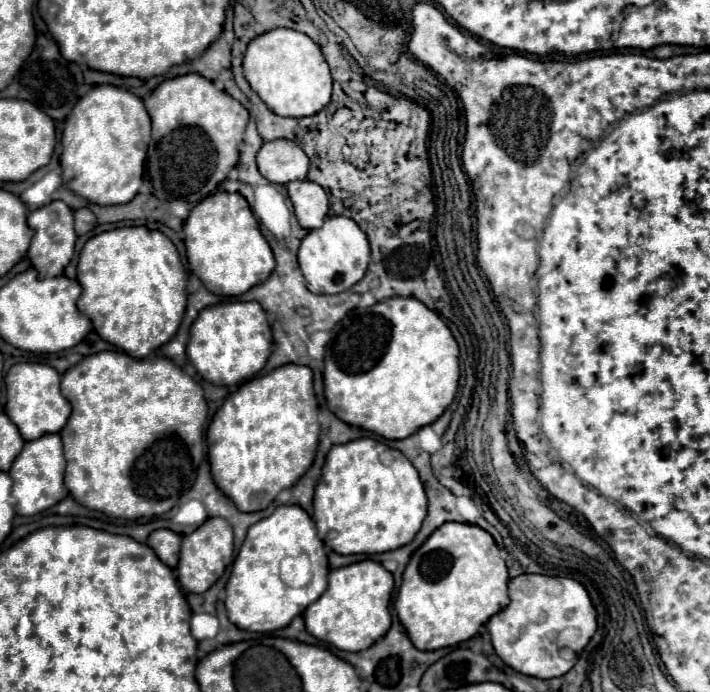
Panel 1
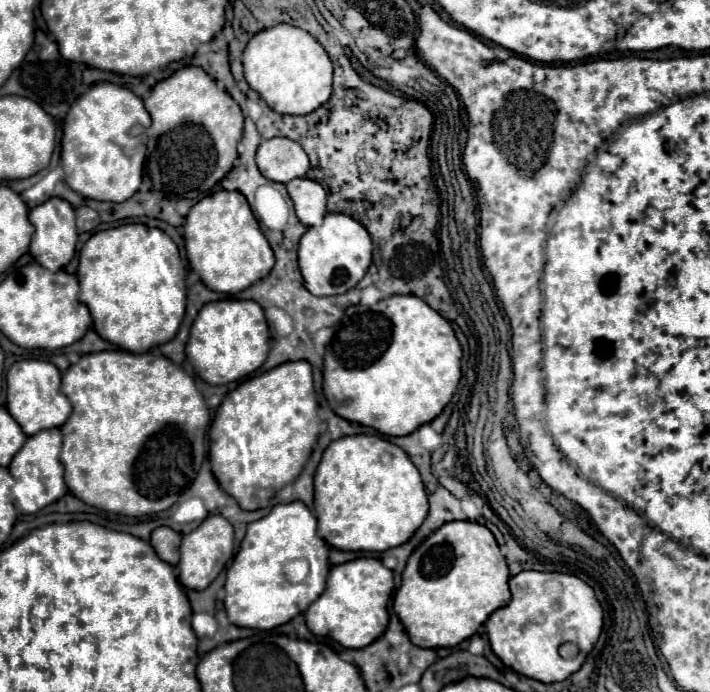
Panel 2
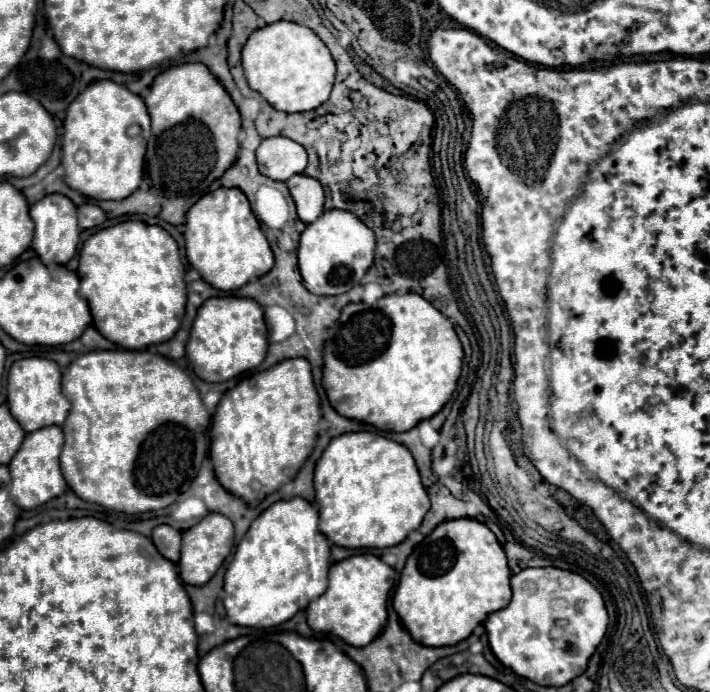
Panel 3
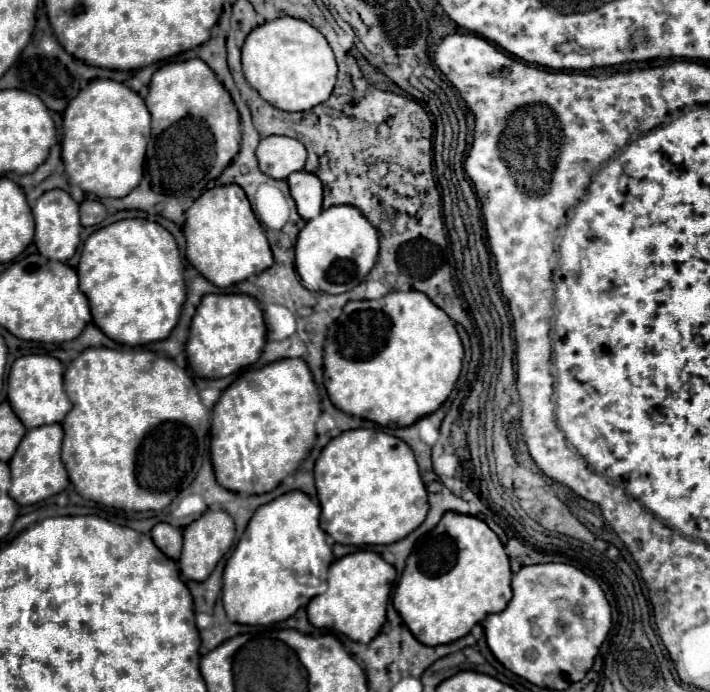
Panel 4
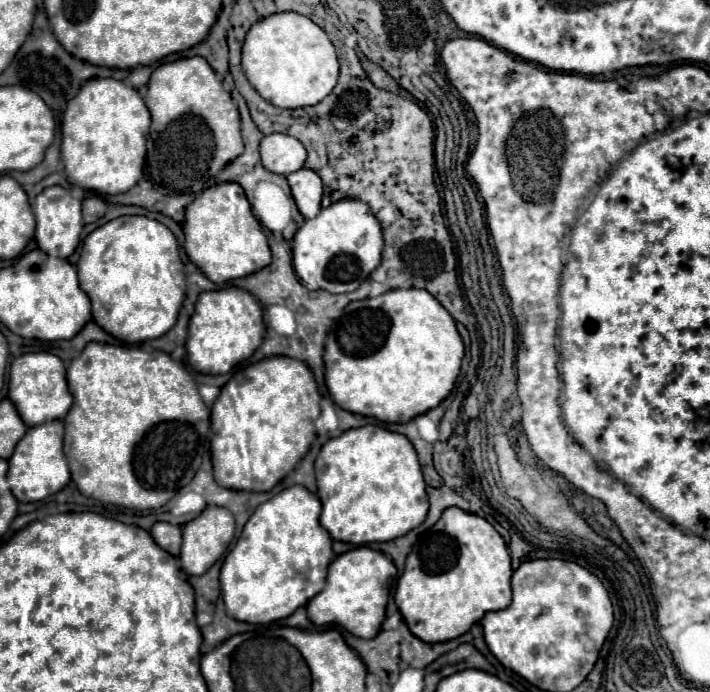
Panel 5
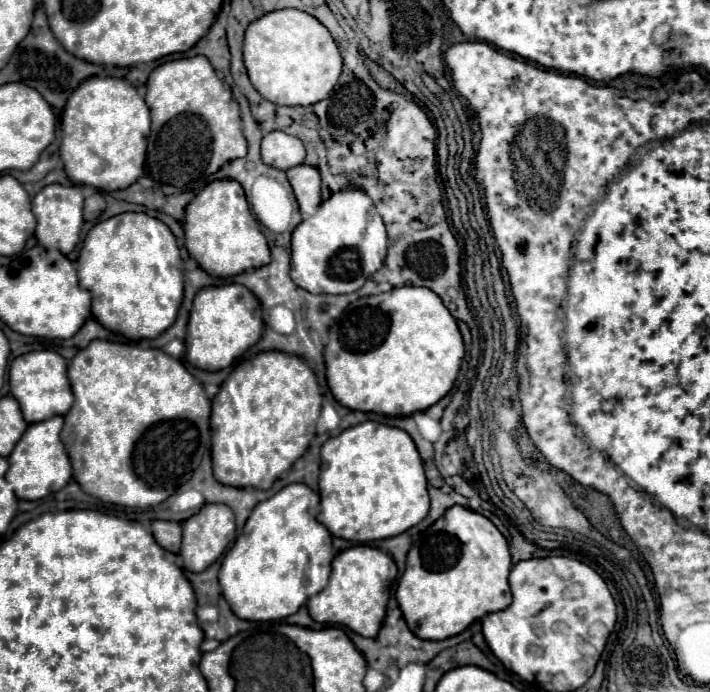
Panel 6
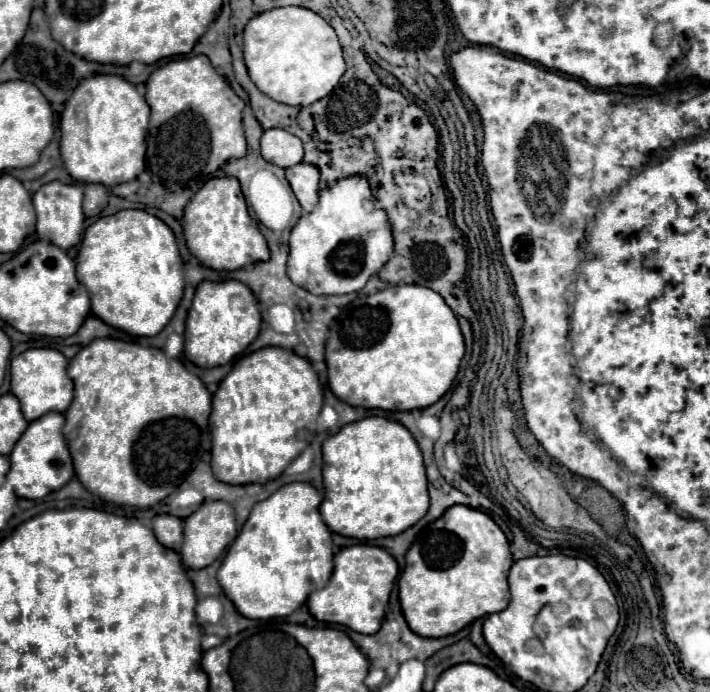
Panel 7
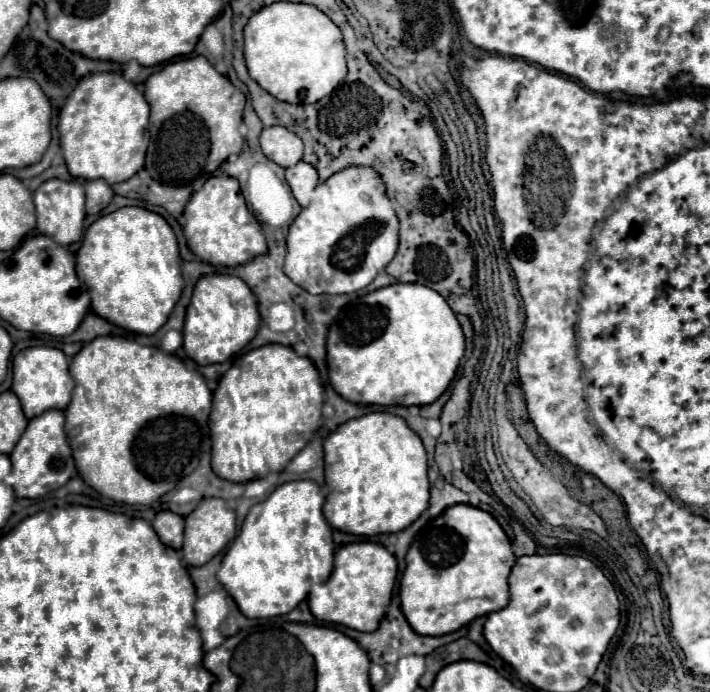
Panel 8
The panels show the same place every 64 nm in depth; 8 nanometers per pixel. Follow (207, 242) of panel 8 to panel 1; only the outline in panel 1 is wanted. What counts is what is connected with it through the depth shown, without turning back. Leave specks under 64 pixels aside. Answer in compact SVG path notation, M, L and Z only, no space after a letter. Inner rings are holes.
M216 192L192 208L184 222L184 244L190 270L218 296L240 296L264 282L274 270L274 256L242 194Z

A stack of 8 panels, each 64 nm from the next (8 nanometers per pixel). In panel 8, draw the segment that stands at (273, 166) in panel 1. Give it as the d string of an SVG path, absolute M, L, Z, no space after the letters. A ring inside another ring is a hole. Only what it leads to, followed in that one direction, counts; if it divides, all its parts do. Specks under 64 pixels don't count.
M282 126L264 128L260 134L260 146L266 158L282 168L294 166L302 158L302 140Z

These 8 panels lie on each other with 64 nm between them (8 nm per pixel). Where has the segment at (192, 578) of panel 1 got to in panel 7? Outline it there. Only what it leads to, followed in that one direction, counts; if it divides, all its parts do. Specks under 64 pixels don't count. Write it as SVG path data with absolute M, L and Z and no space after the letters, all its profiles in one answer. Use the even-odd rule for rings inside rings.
M204 502L192 516L184 520L184 544L180 550L182 562L192 570L202 570L204 566L210 566L236 538L238 526L234 520L234 508L228 502Z

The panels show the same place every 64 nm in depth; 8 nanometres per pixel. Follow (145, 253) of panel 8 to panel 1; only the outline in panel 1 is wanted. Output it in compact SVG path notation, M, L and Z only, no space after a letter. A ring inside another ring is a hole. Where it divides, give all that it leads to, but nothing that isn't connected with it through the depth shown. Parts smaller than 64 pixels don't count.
M128 226L92 236L78 262L82 296L78 310L86 314L98 336L132 358L146 358L178 330L186 310L188 274L176 246L160 230Z

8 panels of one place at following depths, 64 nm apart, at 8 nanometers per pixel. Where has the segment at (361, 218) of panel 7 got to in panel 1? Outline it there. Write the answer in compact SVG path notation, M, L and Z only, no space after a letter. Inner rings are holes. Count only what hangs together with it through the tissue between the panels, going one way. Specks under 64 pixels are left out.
M332 216L322 228L310 230L300 244L298 252L300 270L308 282L308 290L314 294L340 294L362 280L370 262L370 244L366 234L352 218Z

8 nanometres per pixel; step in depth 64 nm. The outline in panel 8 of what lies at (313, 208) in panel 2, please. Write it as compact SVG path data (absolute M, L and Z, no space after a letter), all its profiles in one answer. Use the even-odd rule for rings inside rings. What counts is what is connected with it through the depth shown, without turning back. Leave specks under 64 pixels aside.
M298 162L296 166L286 168L286 182L290 184L298 204L306 208L312 202L312 190L318 186L318 172L310 164Z

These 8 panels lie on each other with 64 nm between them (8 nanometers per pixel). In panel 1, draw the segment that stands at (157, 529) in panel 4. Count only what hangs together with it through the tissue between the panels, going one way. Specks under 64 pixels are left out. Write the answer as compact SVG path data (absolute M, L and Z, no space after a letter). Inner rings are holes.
M154 530L148 536L148 546L156 550L156 556L170 568L176 568L178 564L178 552L180 552L180 542L182 536L172 532L172 530Z

